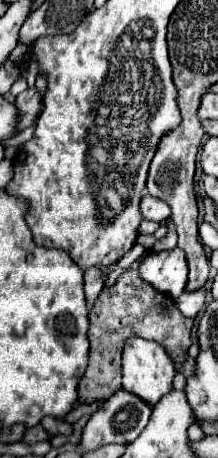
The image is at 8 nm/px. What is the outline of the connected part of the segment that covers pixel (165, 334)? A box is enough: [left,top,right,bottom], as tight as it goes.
[78,267,192,403]

